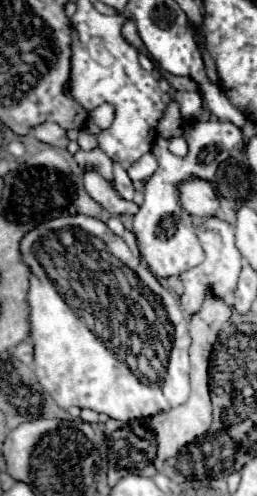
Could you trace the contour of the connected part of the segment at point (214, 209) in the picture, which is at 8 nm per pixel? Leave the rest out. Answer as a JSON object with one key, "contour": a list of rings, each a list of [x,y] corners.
{"contour":[[[185,179],[181,183],[181,205],[185,211],[189,211],[195,217],[211,217],[219,213],[219,197],[209,181],[197,179]]]}

